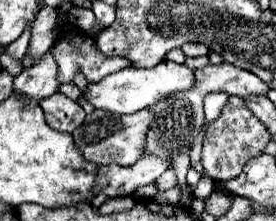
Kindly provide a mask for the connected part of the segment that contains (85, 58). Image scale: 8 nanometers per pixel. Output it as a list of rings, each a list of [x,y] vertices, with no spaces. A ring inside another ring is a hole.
[[[87,34],[81,38],[81,46],[75,46],[69,38],[61,36],[53,48],[51,54],[55,58],[55,62],[59,64],[59,82],[73,82],[73,78],[81,72],[89,84],[99,82],[101,78],[123,70],[127,66],[131,66],[131,62],[127,58],[115,56],[109,58],[105,54],[101,54],[101,50],[97,50],[95,38],[89,38]]]

